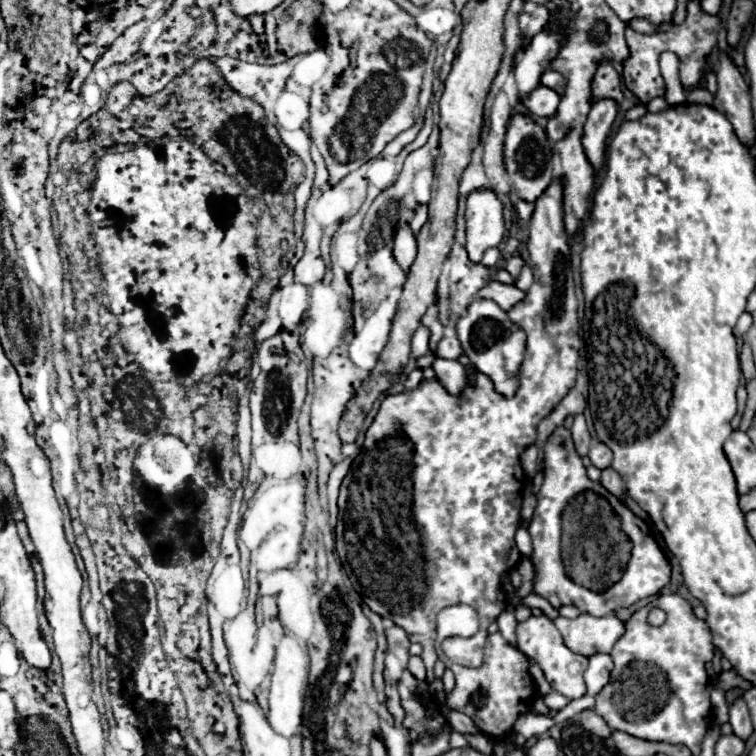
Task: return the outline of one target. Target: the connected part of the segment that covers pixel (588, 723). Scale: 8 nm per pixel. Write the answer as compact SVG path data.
M583 710L579 714L579 722L587 732L591 732L599 738L611 738L611 734L613 734L613 730L607 726L607 722L601 716L597 716L593 710Z

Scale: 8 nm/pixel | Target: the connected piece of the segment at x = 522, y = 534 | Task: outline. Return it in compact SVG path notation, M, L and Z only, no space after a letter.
M519 528L519 530L517 530L515 542L517 542L517 548L521 550L521 554L525 554L525 556L531 554L531 538L529 538L529 534L527 534L525 528Z

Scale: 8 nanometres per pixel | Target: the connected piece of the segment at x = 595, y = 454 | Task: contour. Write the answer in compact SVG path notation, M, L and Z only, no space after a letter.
M593 440L591 450L589 450L589 458L591 458L591 464L593 464L593 466L597 466L597 468L603 470L603 468L611 466L613 454L611 454L611 448L609 448L609 446L603 446L603 442Z

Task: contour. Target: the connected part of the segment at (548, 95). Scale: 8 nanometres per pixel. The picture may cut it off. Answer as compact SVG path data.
M537 86L527 98L525 98L525 106L529 108L529 112L533 116L543 116L543 118L551 118L557 112L559 106L559 94L547 86Z

